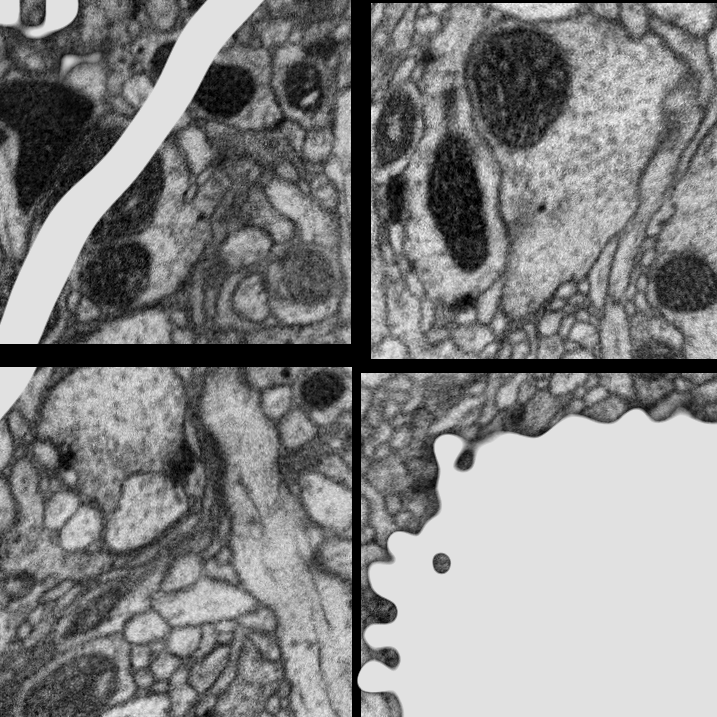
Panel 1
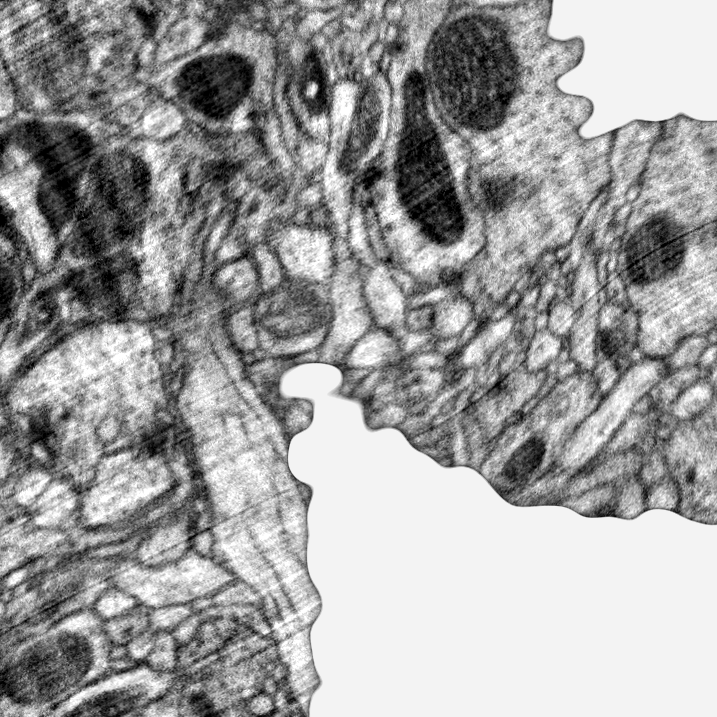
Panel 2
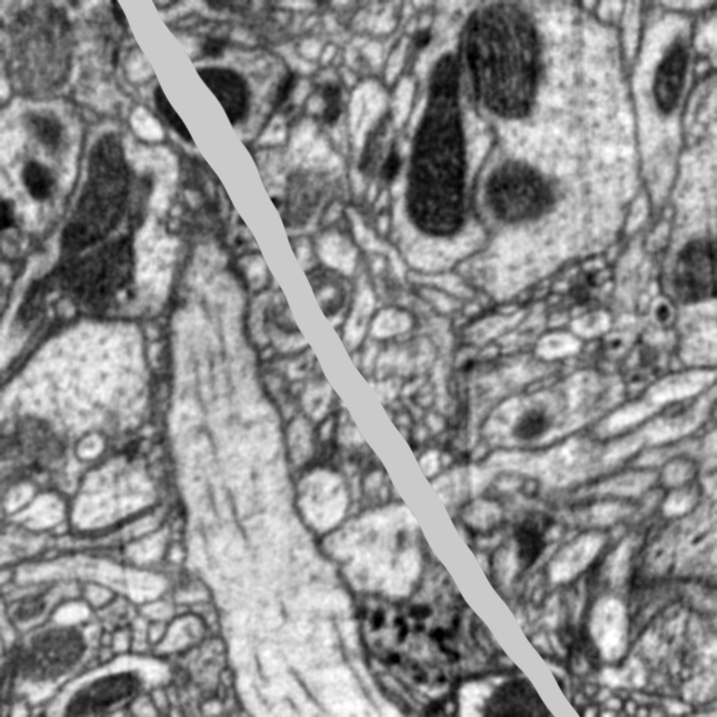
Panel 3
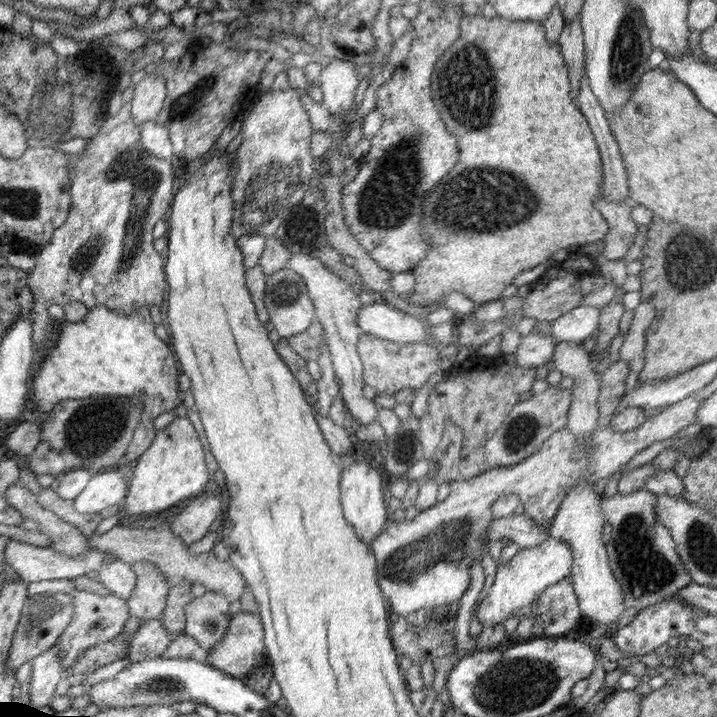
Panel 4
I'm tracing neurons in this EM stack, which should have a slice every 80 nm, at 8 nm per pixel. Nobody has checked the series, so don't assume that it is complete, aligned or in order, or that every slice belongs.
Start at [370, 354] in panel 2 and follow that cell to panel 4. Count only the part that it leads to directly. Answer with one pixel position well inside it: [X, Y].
[383, 321]

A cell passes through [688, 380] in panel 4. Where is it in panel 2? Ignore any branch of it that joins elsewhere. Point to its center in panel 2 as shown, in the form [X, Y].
[593, 435]

